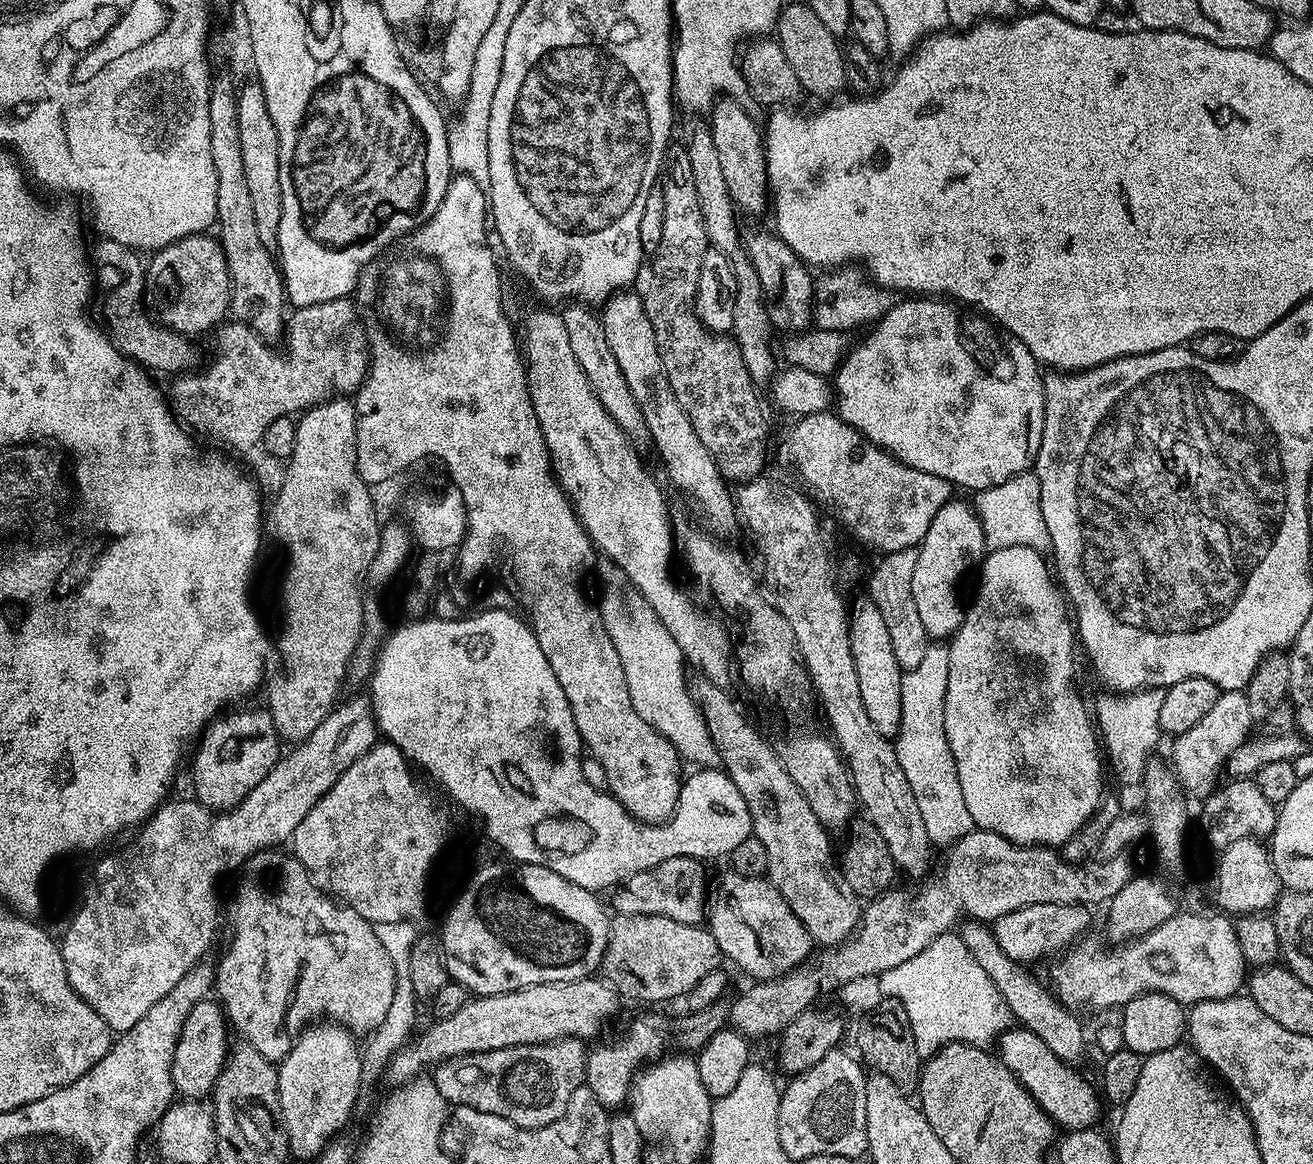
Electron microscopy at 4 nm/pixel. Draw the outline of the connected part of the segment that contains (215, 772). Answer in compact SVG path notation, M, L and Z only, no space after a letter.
M263 707L244 708L241 712L228 710L216 717L204 729L195 745L196 757L192 760L192 788L194 799L205 808L231 810L237 808L270 774L282 755L281 737L278 735L272 716Z

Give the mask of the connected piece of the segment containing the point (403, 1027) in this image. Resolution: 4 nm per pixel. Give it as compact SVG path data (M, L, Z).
M411 920L375 925L378 942L382 942L386 954L390 954L390 962L394 962L396 989L394 990L394 1002L390 1002L390 1014L386 1014L386 1022L382 1022L382 1026L378 1026L378 1030L367 1037L368 1045L365 1043L362 1048L364 1076L368 1078L378 1075L379 1072L381 1075L387 1069L392 1056L409 1043L414 1036L412 1027L416 1024L418 997L414 990L414 982L410 982L410 950L414 948L418 939L416 926Z

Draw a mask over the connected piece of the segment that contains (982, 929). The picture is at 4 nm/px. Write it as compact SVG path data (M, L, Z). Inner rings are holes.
M965 919L959 925L958 933L962 943L970 952L978 967L988 976L988 980L1001 992L1006 1006L1012 1012L1017 1025L1029 1028L1054 1054L1058 1054L1060 1060L1076 1062L1076 1059L1084 1052L1084 1028L1075 1011L1065 1008L1047 987L1044 988L1027 972L1023 963L1011 960L1002 952L1002 946L998 946L996 933L987 923Z

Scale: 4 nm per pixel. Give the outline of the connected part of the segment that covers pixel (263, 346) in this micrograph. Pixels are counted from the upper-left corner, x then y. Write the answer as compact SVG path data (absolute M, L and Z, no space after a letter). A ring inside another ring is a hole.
M348 298L321 300L305 308L297 308L286 320L288 345L284 352L271 352L268 349L271 348L269 341L254 334L250 326L239 322L221 323L214 332L216 353L213 354L212 361L205 366L204 372L196 372L193 376L180 374L173 379L176 381L172 384L172 396L170 392L170 407L193 433L201 432L236 452L257 447L266 426L270 426L274 418L292 416L333 399L337 394L355 393L363 384L364 377L368 375L370 352L366 347L366 332L364 336L359 318L361 319L357 305Z

